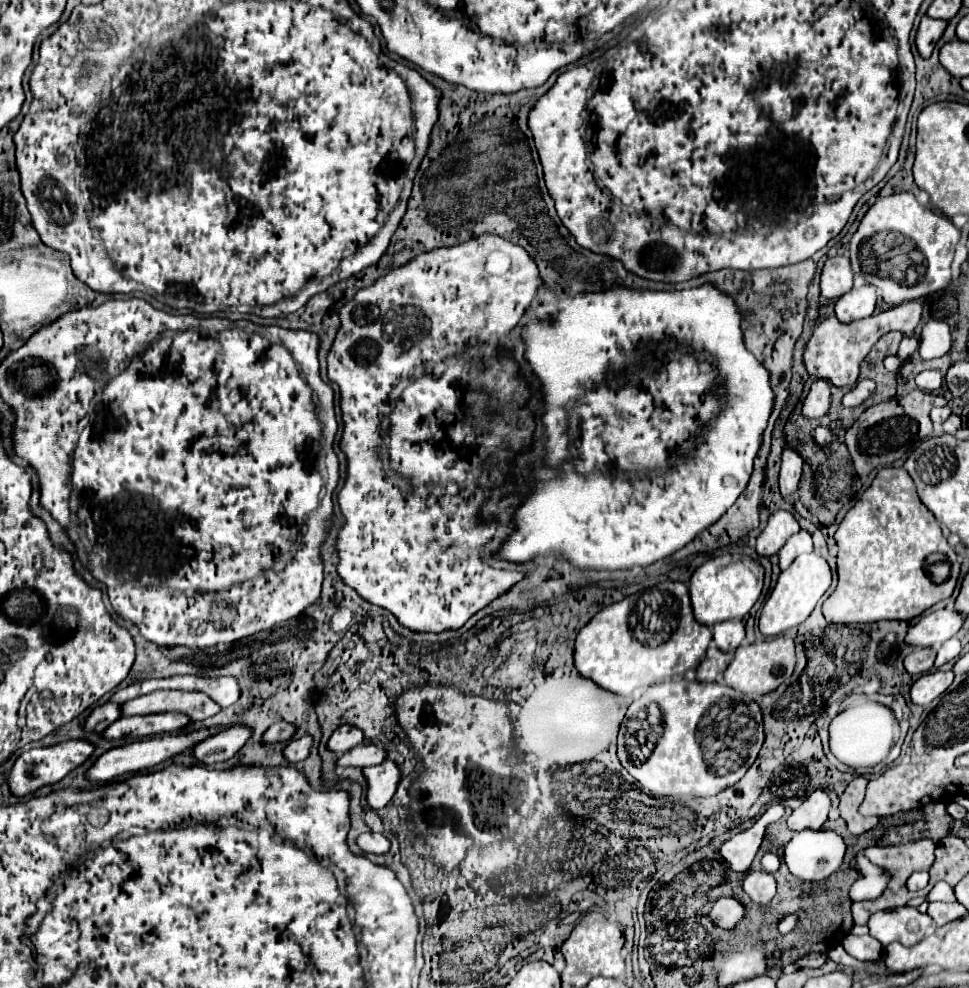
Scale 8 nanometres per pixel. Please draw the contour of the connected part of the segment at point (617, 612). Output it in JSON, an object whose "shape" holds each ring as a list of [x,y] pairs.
{"shape":[[[664,581],[650,589],[638,591],[618,603],[612,603],[604,607],[600,613],[596,613],[590,619],[590,623],[580,629],[576,637],[574,665],[584,677],[596,681],[600,687],[616,695],[628,697],[638,687],[652,685],[666,677],[684,675],[684,671],[688,669],[696,669],[704,659],[710,641],[712,631],[706,625],[700,625],[692,615],[688,587],[682,581]]]}

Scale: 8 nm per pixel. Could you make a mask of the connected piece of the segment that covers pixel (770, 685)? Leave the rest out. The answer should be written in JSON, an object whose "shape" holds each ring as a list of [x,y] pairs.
{"shape":[[[780,635],[774,639],[766,639],[762,643],[752,645],[740,645],[736,649],[736,655],[732,663],[728,665],[724,673],[724,681],[728,687],[740,691],[740,693],[770,693],[776,687],[780,687],[788,677],[792,677],[796,667],[796,651],[794,651],[794,639],[790,635]]]}

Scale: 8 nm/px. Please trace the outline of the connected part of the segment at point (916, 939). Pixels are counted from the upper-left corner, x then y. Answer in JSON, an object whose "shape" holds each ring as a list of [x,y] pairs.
{"shape":[[[898,907],[894,911],[874,913],[868,921],[870,935],[878,939],[884,947],[892,941],[900,941],[902,945],[916,945],[926,937],[926,929],[932,919],[922,915],[914,907]]]}

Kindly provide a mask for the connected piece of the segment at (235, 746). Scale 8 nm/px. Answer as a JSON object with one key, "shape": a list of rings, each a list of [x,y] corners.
{"shape":[[[234,725],[228,731],[222,731],[214,737],[204,739],[202,743],[198,743],[192,749],[192,755],[204,765],[214,765],[214,763],[226,761],[244,747],[244,743],[250,739],[250,735],[252,735],[250,727]]]}

